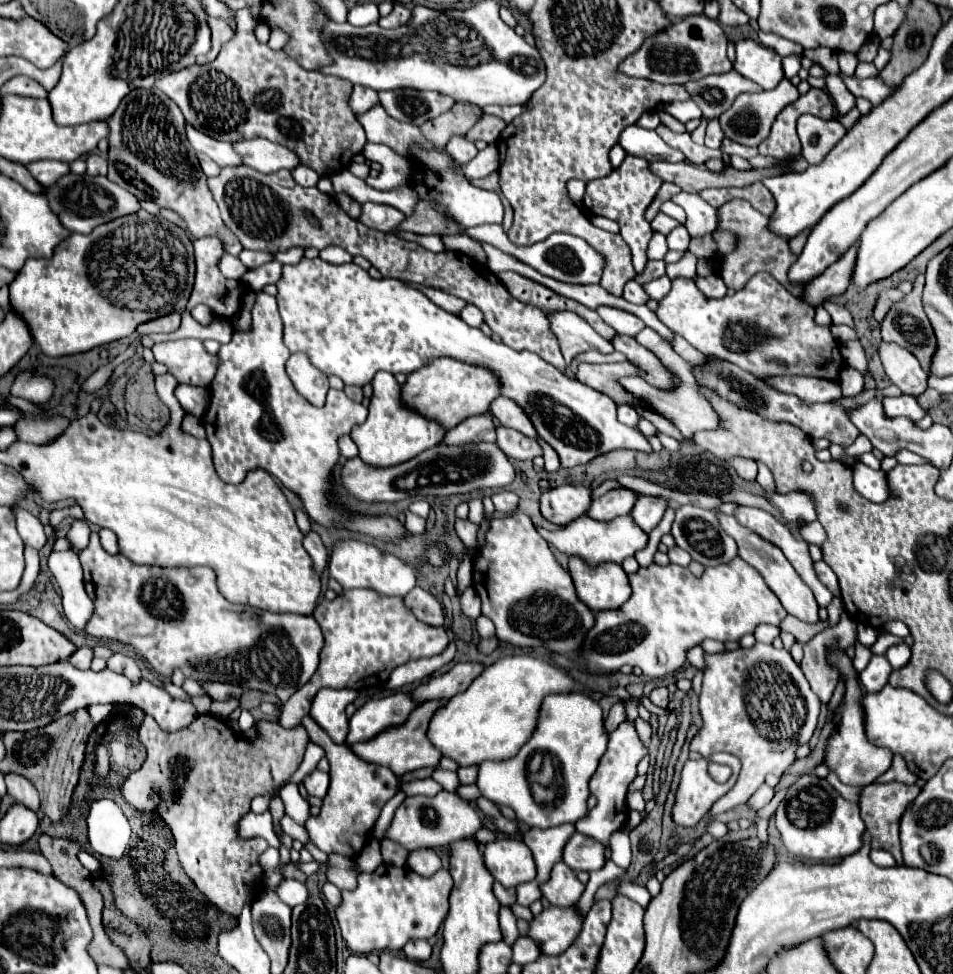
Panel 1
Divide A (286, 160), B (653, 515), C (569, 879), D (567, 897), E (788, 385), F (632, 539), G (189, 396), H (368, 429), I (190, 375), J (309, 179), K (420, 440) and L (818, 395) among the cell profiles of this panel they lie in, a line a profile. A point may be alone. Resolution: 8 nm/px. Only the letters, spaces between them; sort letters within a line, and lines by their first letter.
A
B
C D
E L
F
G
H K
I
J

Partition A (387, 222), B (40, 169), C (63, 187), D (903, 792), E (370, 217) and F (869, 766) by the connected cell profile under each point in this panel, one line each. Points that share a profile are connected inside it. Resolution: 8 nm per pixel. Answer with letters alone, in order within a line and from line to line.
A E
B
C
D
F

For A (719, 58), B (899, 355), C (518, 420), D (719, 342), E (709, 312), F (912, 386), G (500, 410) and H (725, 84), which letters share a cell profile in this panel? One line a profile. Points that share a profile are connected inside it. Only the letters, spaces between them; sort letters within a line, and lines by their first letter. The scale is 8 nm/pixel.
A
B F
C G
D E
H

